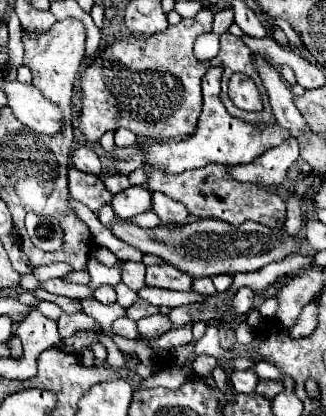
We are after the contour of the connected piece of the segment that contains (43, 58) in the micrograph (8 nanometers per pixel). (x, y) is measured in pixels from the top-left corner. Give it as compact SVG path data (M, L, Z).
M64 19L54 23L48 33L42 35L24 35L24 65L30 67L34 73L34 85L42 89L42 95L58 101L58 105L66 111L66 125L70 127L68 121L68 111L70 111L70 97L72 97L72 87L74 79L80 71L82 59L84 59L84 45L86 45L86 29L84 23L78 19Z

